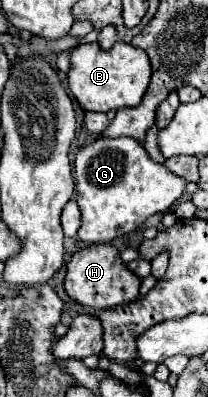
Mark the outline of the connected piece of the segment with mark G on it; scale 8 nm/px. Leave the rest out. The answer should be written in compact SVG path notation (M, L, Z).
M98 137L96 141L84 145L76 153L74 179L76 179L76 203L80 205L82 211L82 225L78 237L84 243L110 243L116 237L132 233L134 229L142 227L150 215L166 211L176 199L182 197L188 185L182 177L174 175L164 165L150 159L144 145L132 137L116 137L116 139Z

